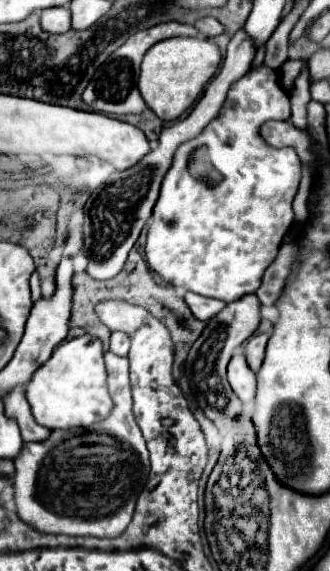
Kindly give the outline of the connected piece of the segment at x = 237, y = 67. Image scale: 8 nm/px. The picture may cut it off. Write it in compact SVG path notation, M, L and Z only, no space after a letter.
M244 28L238 30L230 44L228 44L228 52L224 58L224 64L220 68L220 72L210 80L208 88L204 90L204 96L198 100L198 104L194 106L194 110L188 114L188 118L182 118L178 122L174 122L172 126L164 128L158 140L158 150L148 152L142 162L138 162L136 166L128 168L122 172L126 186L122 188L114 188L110 182L106 182L104 186L100 186L98 190L94 190L84 206L86 212L86 220L84 220L84 246L86 246L86 256L88 256L88 268L86 272L96 278L96 280L108 280L114 278L124 262L126 256L130 252L130 248L134 246L134 242L138 240L146 220L152 214L152 208L156 204L158 198L158 190L162 184L164 174L168 172L170 164L172 164L172 156L176 152L176 148L194 138L196 134L200 134L200 130L212 120L216 118L218 110L222 108L222 102L226 98L226 92L230 88L230 84L234 84L238 78L242 78L244 72L250 70L252 60L256 56L256 46L252 46L252 38L248 38L248 34L244 34Z

